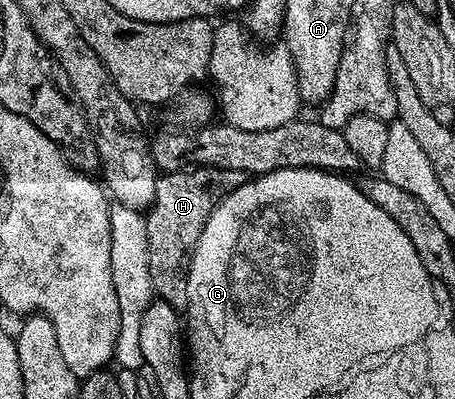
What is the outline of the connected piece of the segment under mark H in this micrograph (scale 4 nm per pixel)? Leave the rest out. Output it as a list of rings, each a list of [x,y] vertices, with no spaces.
[[[193,168],[173,174],[161,173],[156,180],[156,195],[146,211],[146,256],[153,295],[173,306],[177,312],[188,305],[188,265],[198,236],[221,198],[237,190],[246,176],[237,170]]]

